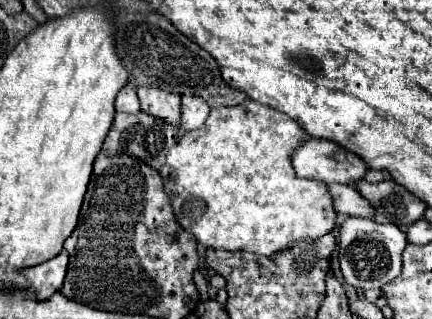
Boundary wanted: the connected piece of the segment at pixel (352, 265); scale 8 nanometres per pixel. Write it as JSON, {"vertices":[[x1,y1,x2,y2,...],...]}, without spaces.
{"vertices":[[348,217,340,227,338,243,340,267,346,283,360,293,380,289,382,285,390,283,402,271,402,251,406,243,406,235,396,225,382,225,362,217]]}

